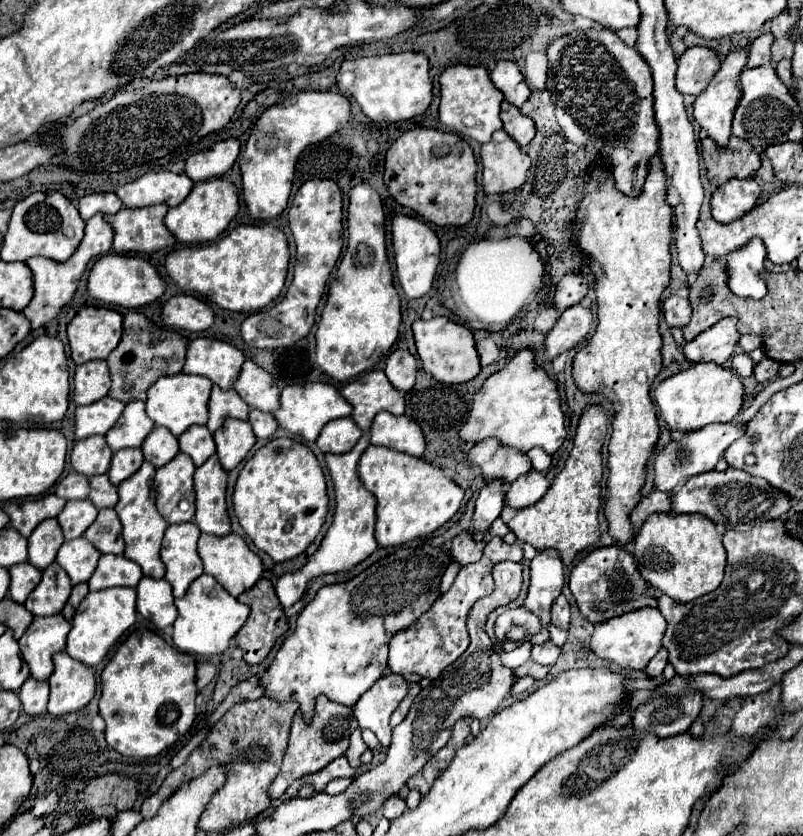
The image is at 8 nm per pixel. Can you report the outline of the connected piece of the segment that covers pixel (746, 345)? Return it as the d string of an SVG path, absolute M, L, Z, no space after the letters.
M742 335L742 339L740 339L740 347L742 347L742 351L744 353L750 353L750 351L754 351L754 349L758 349L758 347L762 347L764 345L764 335Z

